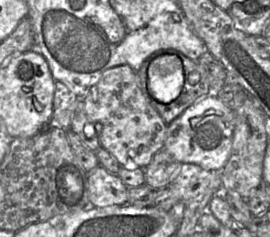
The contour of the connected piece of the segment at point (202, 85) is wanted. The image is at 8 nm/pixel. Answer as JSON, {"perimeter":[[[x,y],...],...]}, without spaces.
{"perimeter":[[[161,50],[151,55],[147,60],[152,61],[162,55],[175,55],[183,65],[184,84],[180,95],[171,103],[163,104],[155,99],[149,99],[152,107],[157,111],[166,125],[181,115],[185,109],[201,98],[210,95],[208,78],[198,61],[191,60],[176,50]]]}

